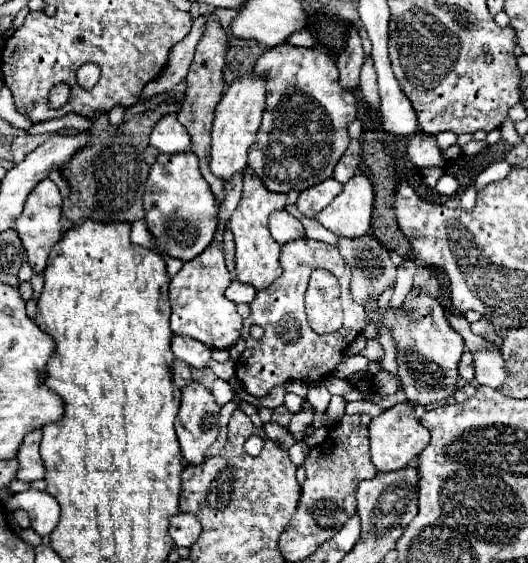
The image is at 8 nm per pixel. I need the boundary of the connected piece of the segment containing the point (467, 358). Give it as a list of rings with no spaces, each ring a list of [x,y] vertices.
[[[466,350],[460,358],[460,366],[458,366],[458,372],[464,380],[474,380],[474,358],[472,358],[472,352]]]

